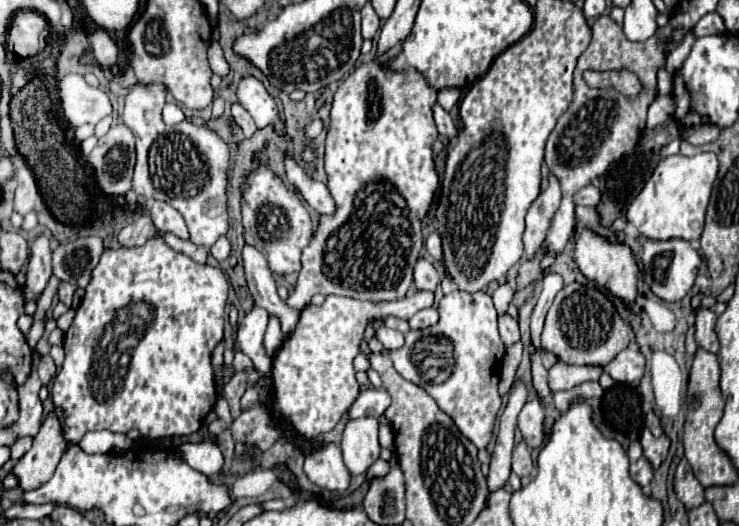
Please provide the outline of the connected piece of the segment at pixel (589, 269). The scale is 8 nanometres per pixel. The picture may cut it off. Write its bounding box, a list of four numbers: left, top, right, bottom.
[571,228,639,306]

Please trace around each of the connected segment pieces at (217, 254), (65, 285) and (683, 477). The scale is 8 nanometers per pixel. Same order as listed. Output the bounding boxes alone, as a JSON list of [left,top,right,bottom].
[[209,236,231,262],[59,282,75,306],[673,458,705,510]]

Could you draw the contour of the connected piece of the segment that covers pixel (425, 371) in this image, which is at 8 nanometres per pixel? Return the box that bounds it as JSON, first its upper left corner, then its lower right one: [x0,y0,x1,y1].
[387,292,505,448]

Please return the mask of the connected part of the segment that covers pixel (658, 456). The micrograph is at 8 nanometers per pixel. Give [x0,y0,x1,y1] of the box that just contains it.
[641,428,669,468]

